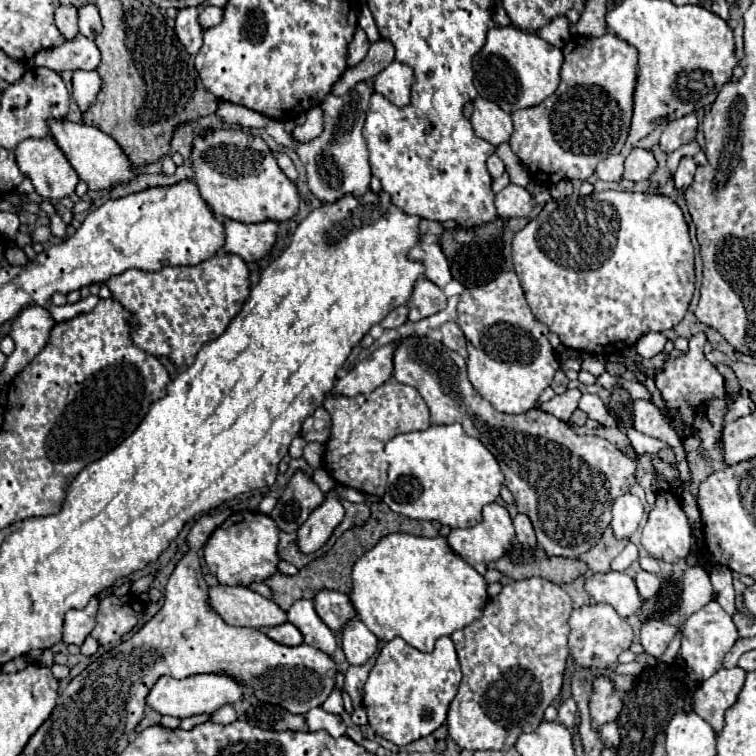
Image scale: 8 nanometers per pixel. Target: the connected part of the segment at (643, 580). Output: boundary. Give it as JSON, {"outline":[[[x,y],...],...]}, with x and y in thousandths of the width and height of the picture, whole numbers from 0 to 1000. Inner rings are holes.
{"outline":[[[847,757],[847,759],[841,762],[841,775],[844,775],[847,788],[857,794],[857,791],[862,791],[862,788],[870,786],[870,780],[873,780],[873,775],[876,775],[876,767],[873,767],[870,762],[865,762],[865,759]]]}

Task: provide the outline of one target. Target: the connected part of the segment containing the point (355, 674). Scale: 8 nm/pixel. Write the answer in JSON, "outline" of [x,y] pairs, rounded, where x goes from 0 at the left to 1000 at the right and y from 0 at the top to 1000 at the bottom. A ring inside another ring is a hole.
{"outline":[[[503,847],[500,851],[500,860],[492,868],[492,873],[489,873],[487,878],[481,878],[481,881],[463,881],[460,889],[458,889],[458,894],[455,894],[458,913],[460,913],[463,923],[466,923],[468,939],[479,934],[479,910],[481,910],[484,897],[487,897],[487,889],[489,889],[489,884],[495,881],[497,876],[496,872],[500,869],[500,865],[503,865],[503,860],[508,856],[508,852],[509,849]]]}

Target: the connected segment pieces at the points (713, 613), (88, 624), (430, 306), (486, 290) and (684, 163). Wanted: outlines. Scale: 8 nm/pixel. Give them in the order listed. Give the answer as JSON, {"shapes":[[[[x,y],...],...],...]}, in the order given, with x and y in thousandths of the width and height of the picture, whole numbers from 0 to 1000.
{"shapes":[[[[942,794],[937,796],[931,804],[926,804],[923,810],[918,810],[910,820],[907,828],[902,833],[902,857],[899,865],[907,873],[910,881],[910,892],[915,899],[934,899],[937,894],[942,894],[947,886],[955,884],[955,873],[960,868],[960,862],[971,854],[971,849],[976,847],[976,833],[968,823],[968,817],[955,807],[955,802]]],[[[124,788],[114,804],[108,807],[93,807],[85,817],[85,852],[101,852],[106,854],[111,844],[122,836],[127,828],[127,807],[130,807],[130,791]]],[[[556,368],[548,378],[548,389],[540,399],[540,407],[542,407],[540,423],[558,423],[563,418],[571,418],[571,415],[587,410],[590,407],[590,392],[566,368]]],[[[664,360],[656,370],[616,384],[608,392],[606,402],[606,431],[619,450],[619,500],[630,519],[646,529],[659,545],[669,548],[693,548],[704,542],[720,519],[728,511],[733,492],[738,489],[738,476],[733,471],[733,460],[725,452],[725,431],[712,426],[704,418],[704,410],[693,394],[693,384],[683,360]]],[[[905,206],[902,212],[899,212],[899,217],[897,217],[897,225],[894,225],[894,230],[892,230],[892,241],[894,241],[894,246],[897,249],[910,249],[913,243],[915,243],[915,238],[918,238],[918,228],[921,228],[921,217],[918,217],[918,209],[913,209],[913,206]]]]}

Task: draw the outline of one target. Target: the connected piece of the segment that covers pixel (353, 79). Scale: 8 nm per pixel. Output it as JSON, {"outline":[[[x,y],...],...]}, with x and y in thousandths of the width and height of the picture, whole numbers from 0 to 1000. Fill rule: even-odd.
{"outline":[[[500,53],[500,56],[495,56],[495,58],[489,61],[484,77],[481,77],[476,85],[460,90],[460,93],[455,95],[455,101],[439,114],[439,124],[442,124],[442,127],[458,124],[458,122],[460,122],[463,116],[468,116],[474,108],[487,106],[487,103],[495,103],[497,98],[503,98],[519,79],[521,79],[519,56],[513,56],[513,53]]]}

